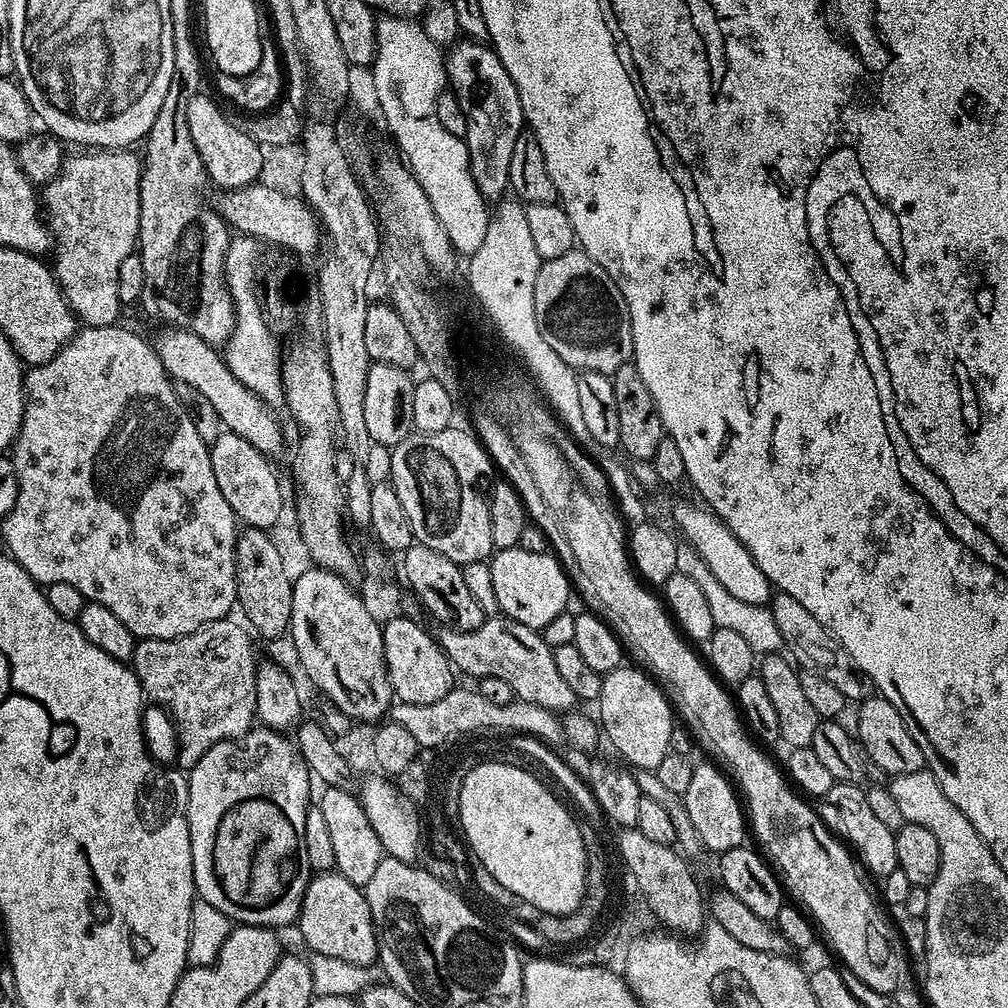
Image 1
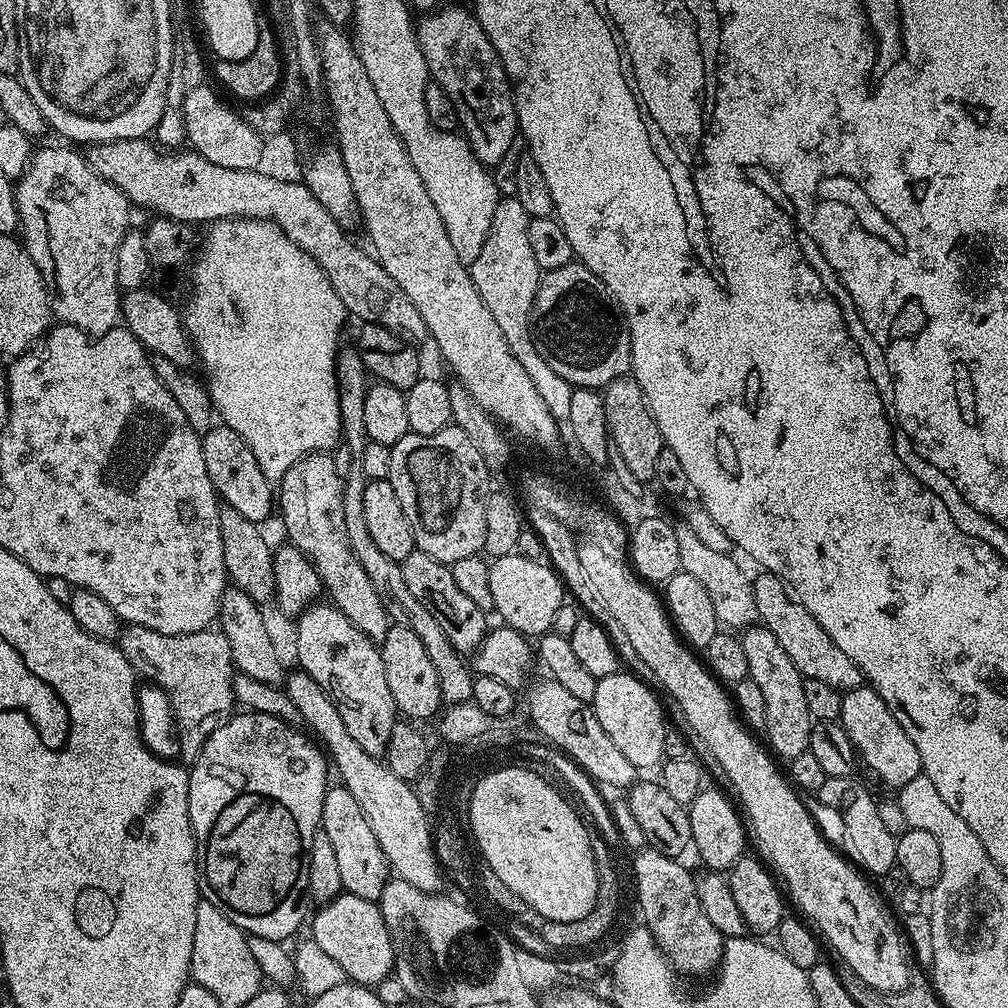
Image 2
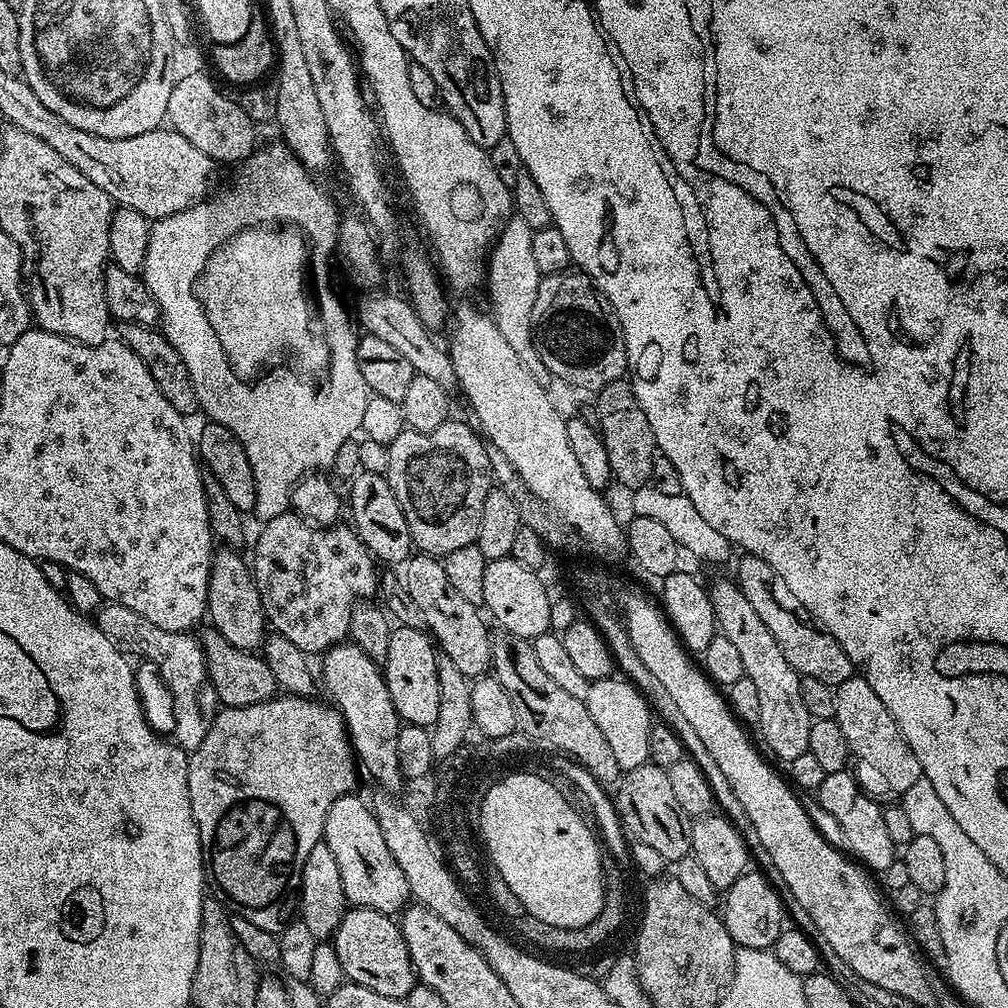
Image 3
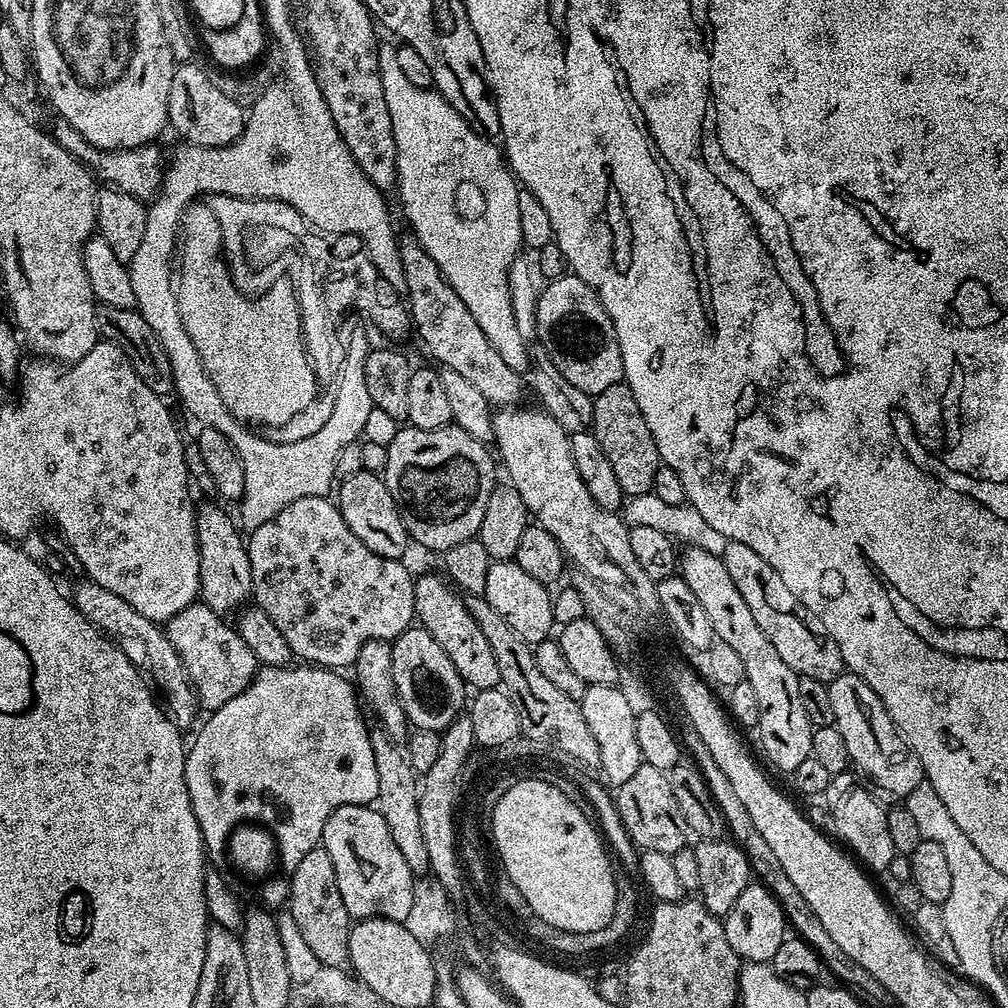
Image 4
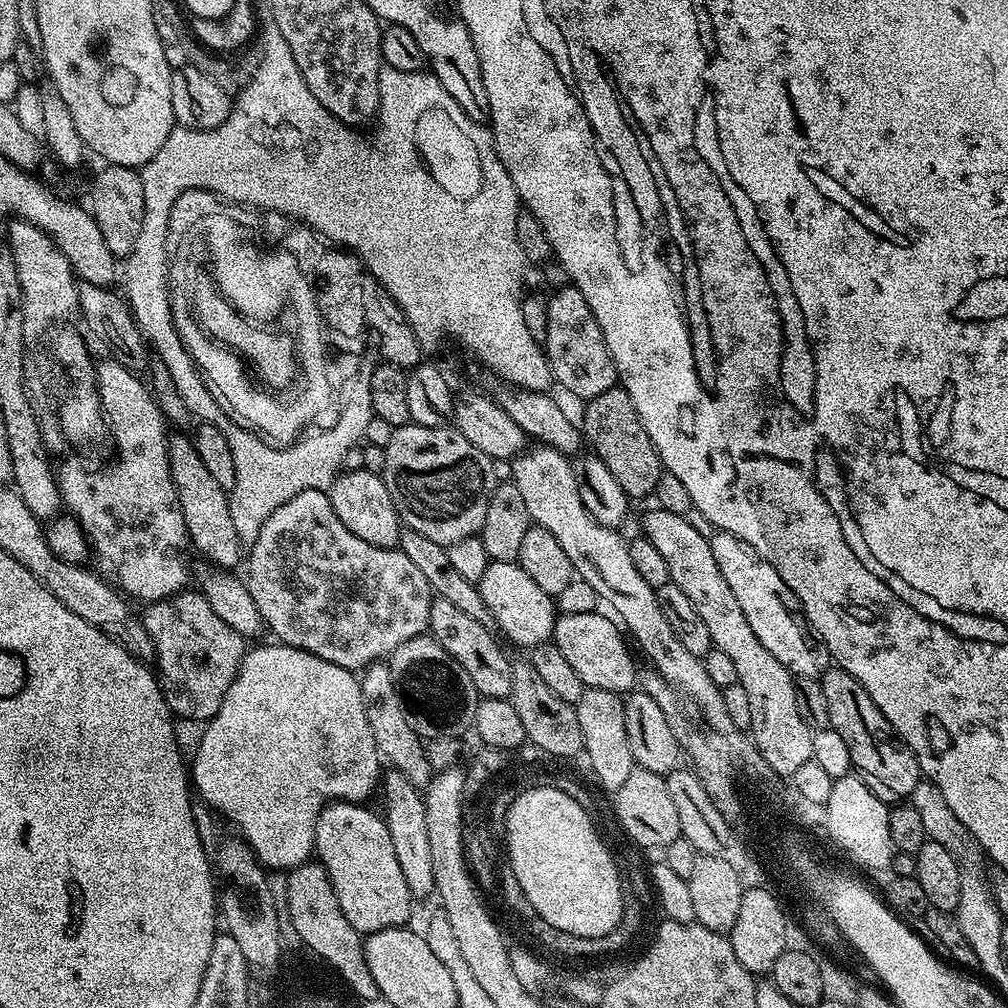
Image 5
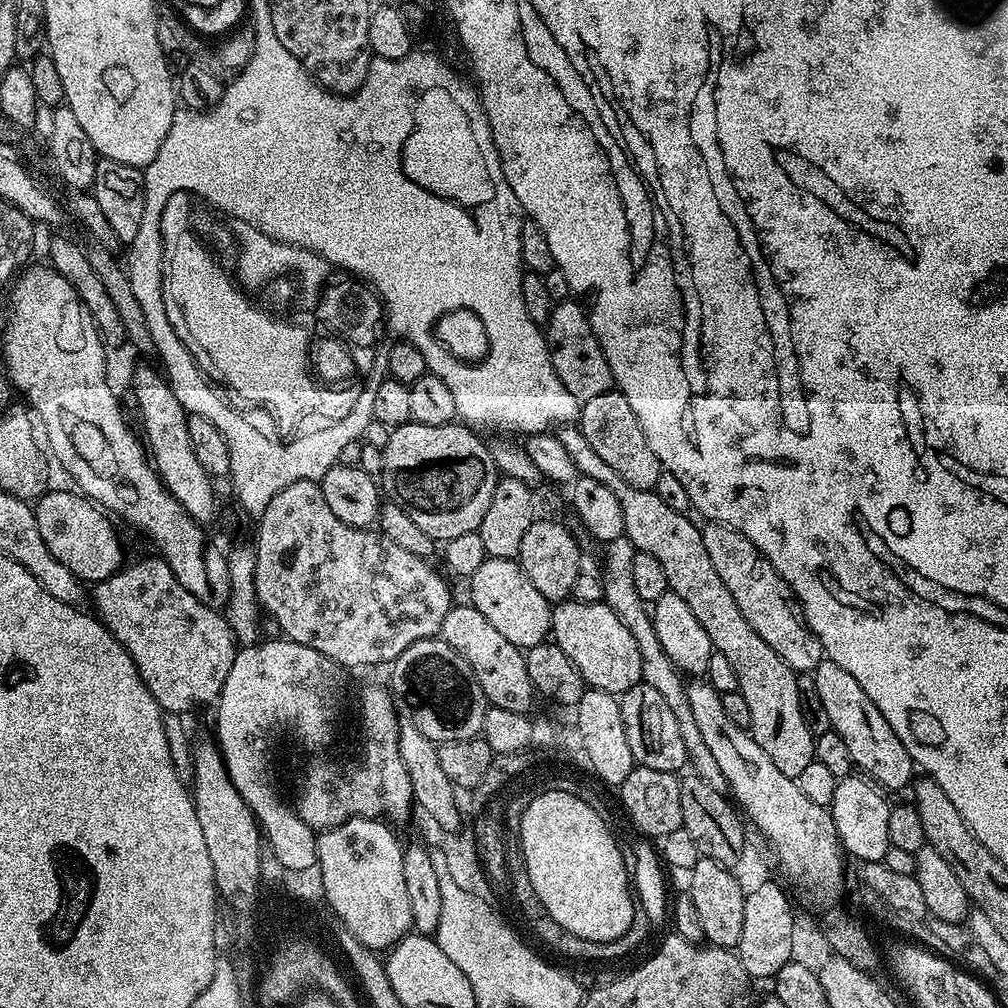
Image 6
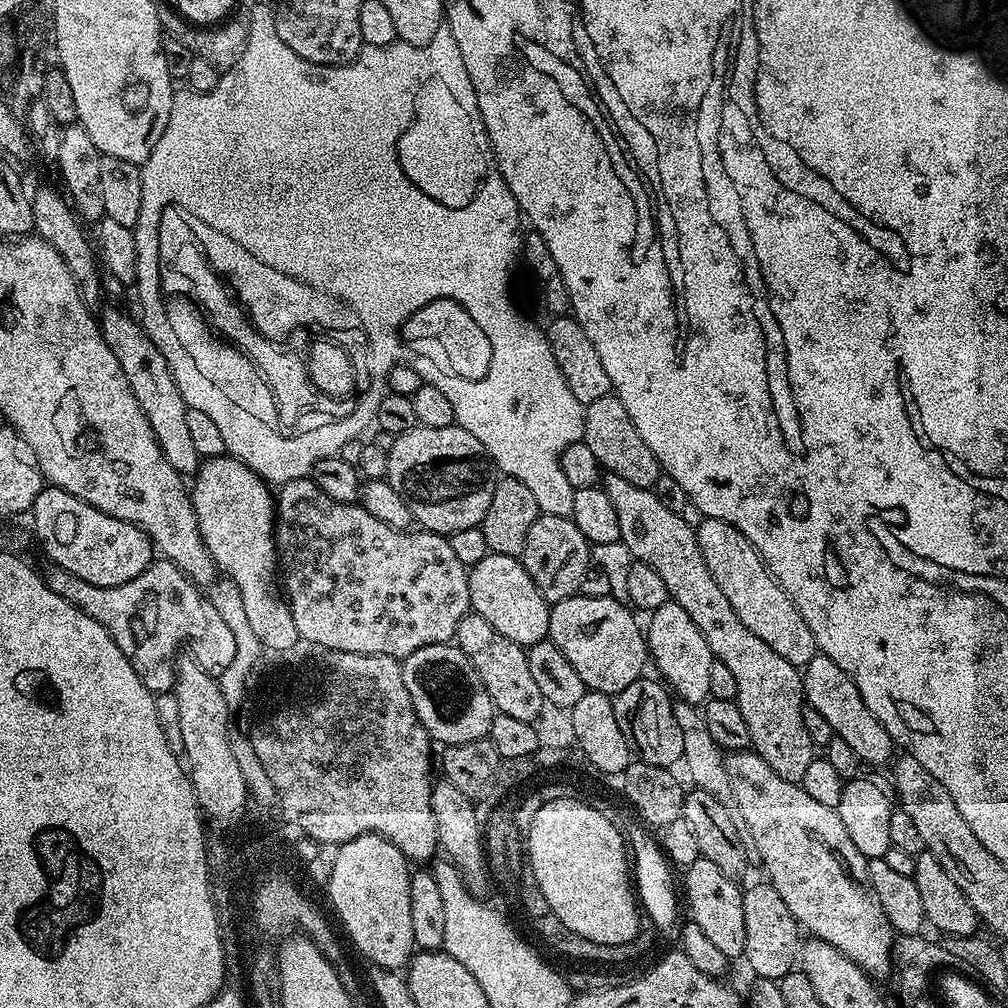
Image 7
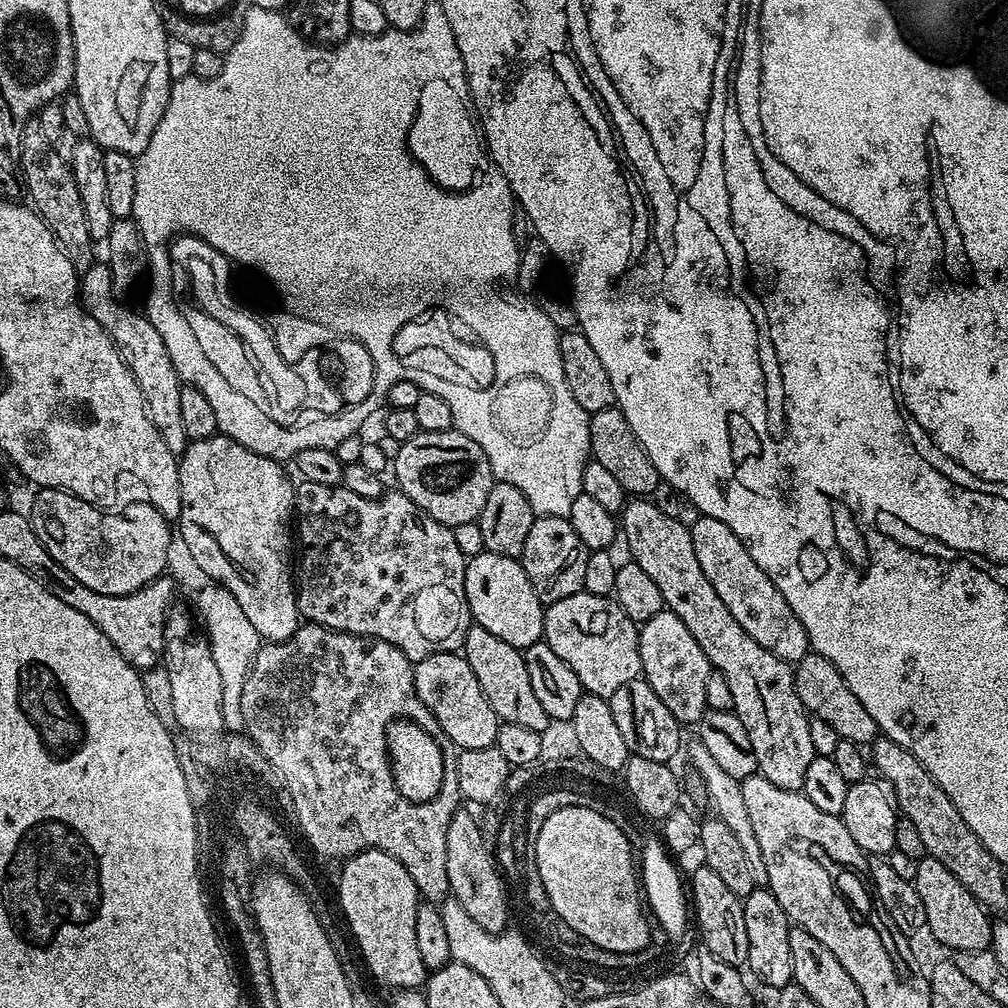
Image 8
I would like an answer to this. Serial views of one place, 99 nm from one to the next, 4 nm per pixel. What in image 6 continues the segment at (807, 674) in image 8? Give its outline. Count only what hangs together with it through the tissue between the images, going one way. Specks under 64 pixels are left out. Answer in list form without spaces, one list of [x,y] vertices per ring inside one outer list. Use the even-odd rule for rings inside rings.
[[[827,658],[810,674],[814,678],[814,686],[818,686],[818,699],[830,718],[832,731],[846,742],[853,765],[881,789],[904,788],[908,783],[909,787],[914,780],[914,762],[898,734],[890,730],[890,722],[882,718],[882,710],[866,698],[866,690],[862,690],[862,686],[858,686],[856,679],[847,670],[842,670],[838,662]]]

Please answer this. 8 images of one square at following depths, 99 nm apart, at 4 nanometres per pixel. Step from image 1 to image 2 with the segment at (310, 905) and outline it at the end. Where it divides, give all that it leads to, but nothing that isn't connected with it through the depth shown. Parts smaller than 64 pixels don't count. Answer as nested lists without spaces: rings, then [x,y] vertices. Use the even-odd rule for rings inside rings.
[[[344,892],[327,904],[319,905],[315,912],[310,920],[311,940],[322,948],[323,953],[330,954],[330,957],[342,966],[345,977],[351,983],[377,986],[393,975],[396,955],[377,901]]]

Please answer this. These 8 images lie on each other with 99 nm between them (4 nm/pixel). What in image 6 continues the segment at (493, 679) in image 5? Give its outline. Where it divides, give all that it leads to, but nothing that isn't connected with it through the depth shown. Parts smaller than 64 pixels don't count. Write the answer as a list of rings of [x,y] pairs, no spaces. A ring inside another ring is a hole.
[[[453,603],[446,618],[442,618],[438,636],[468,663],[470,670],[474,670],[478,686],[482,686],[482,694],[486,694],[491,707],[525,714],[533,711],[532,699],[537,699],[538,693],[530,682],[524,652],[514,646],[514,642],[508,641],[472,603]]]

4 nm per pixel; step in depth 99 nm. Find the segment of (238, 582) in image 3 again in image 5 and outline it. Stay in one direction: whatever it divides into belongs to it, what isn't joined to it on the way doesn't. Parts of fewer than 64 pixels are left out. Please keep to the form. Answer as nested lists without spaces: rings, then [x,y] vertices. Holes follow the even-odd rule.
[[[169,435],[168,461],[170,474],[174,478],[174,486],[178,490],[178,502],[182,506],[191,547],[193,549],[196,547],[204,555],[203,559],[207,563],[225,570],[235,569],[237,567],[235,564],[239,560],[241,563],[242,560],[242,552],[240,556],[242,545],[230,515],[229,492],[222,490],[217,480],[206,471],[202,458],[198,458],[198,450],[187,435]]]

